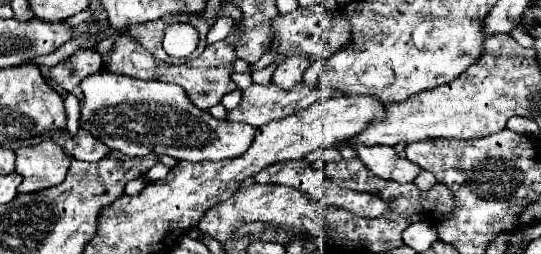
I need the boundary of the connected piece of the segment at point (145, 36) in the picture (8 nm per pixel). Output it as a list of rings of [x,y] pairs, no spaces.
[[[176,16],[176,20],[166,18],[166,20],[148,22],[148,24],[136,24],[136,26],[130,28],[130,34],[132,34],[146,50],[150,50],[158,60],[164,60],[164,62],[168,62],[168,64],[178,64],[180,60],[168,56],[168,54],[164,52],[164,48],[162,48],[164,30],[166,30],[166,26],[172,24],[172,22],[190,22],[190,20],[194,22],[192,16],[186,16],[186,18],[184,18],[184,16]]]

